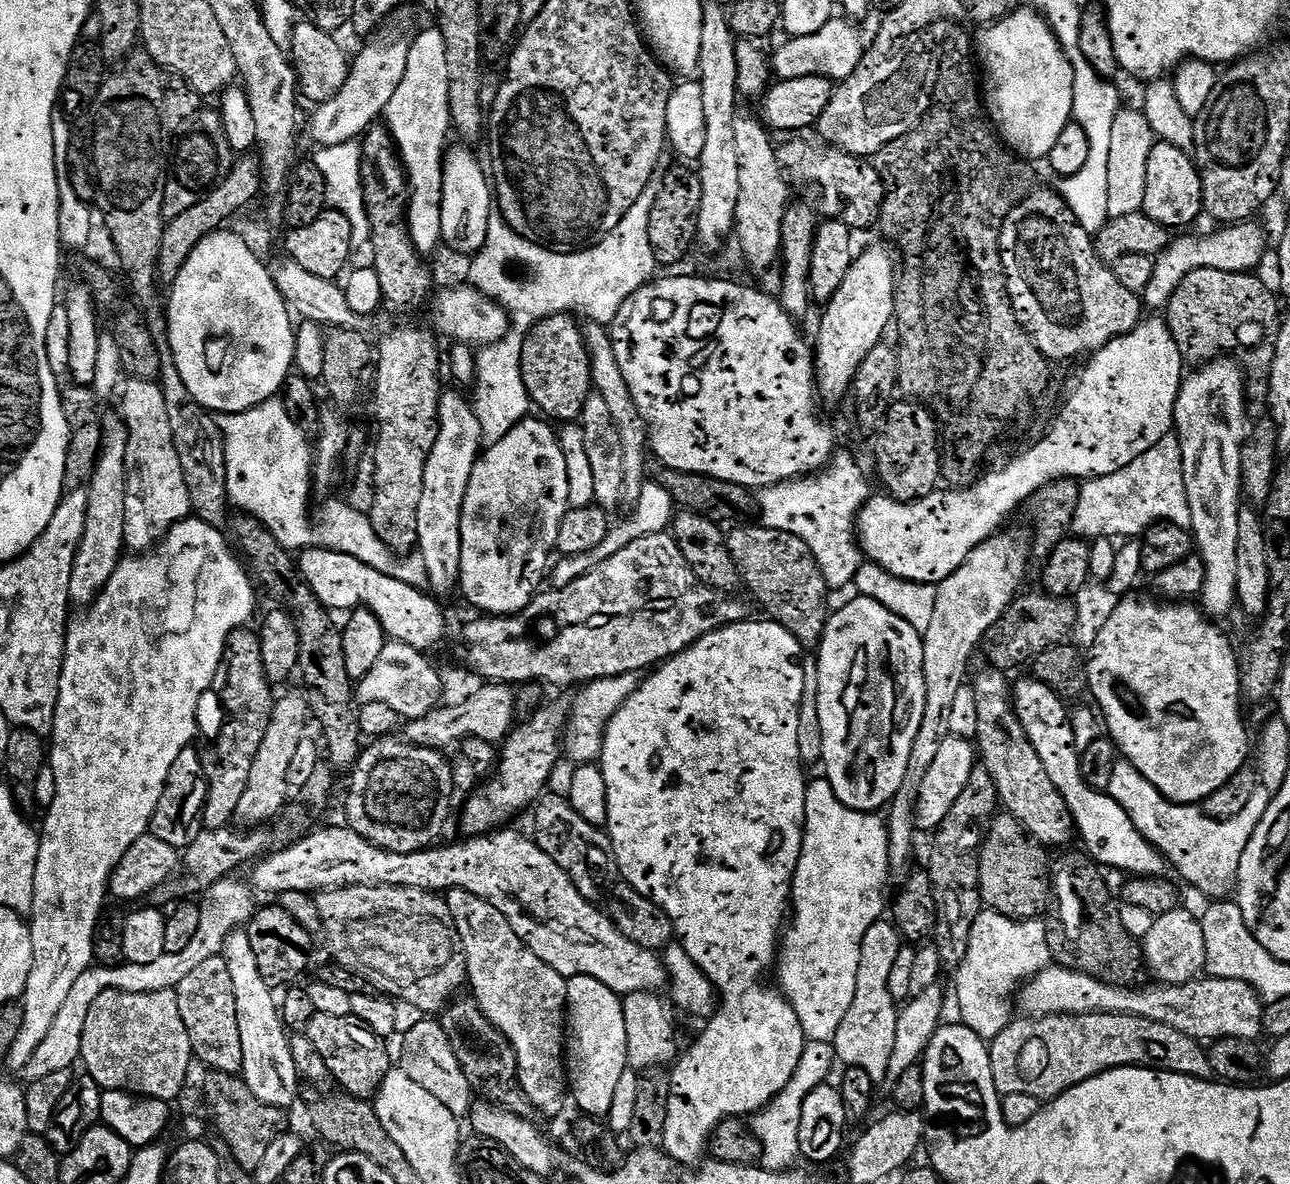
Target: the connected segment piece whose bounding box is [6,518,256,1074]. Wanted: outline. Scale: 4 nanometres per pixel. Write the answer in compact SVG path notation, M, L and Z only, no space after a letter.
M195 518L185 519L183 522L177 523L175 525L176 532L169 531L168 545L165 546L164 552L168 557L165 560L143 560L140 556L129 555L127 558L121 559L120 565L114 570L114 574L110 578L110 582L106 582L106 586L98 594L98 598L93 604L83 613L84 616L81 620L73 619L68 625L68 634L64 637L64 661L62 662L62 674L60 675L60 689L58 690L58 702L56 703L56 709L54 710L54 722L52 723L52 731L50 733L50 766L54 770L54 780L57 782L57 794L54 795L54 802L46 810L46 815L48 816L44 820L44 832L39 833L40 837L40 849L38 850L38 862L36 863L36 873L34 874L34 898L32 899L30 905L30 927L32 930L32 969L30 970L30 978L26 982L26 990L22 997L22 1007L24 1013L22 1014L22 1030L18 1030L18 1038L14 1038L14 1046L10 1046L10 1052L8 1054L7 1067L12 1067L16 1074L23 1073L24 1067L30 1062L30 1058L33 1057L34 1052L38 1047L42 1046L42 1042L46 1039L46 1034L49 1034L50 1028L54 1026L54 1020L58 1016L58 1010L65 1005L66 998L69 997L70 990L73 989L74 982L81 977L82 972L87 970L87 968L93 967L94 957L92 955L92 943L96 941L96 926L100 923L102 919L102 909L105 907L104 896L109 891L109 880L119 866L119 862L122 860L123 856L128 850L130 850L132 844L142 838L142 836L151 829L152 826L152 815L154 810L158 806L158 798L162 798L162 790L164 789L164 783L166 778L170 774L170 766L174 766L174 762L178 758L178 754L182 754L182 750L189 747L193 743L192 739L196 736L196 711L200 708L200 699L204 696L204 691L212 684L212 679L216 676L216 671L221 671L222 665L226 660L226 649L228 647L228 639L230 634L235 628L243 628L249 623L248 619L256 612L256 604L252 600L244 600L240 605L236 605L232 601L232 552L228 549L228 544L224 541L224 532L210 527L204 520L198 520Z

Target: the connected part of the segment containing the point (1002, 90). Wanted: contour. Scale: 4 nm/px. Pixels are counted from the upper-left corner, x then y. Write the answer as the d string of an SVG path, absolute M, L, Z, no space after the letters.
M1019 8L1009 12L1004 19L981 27L980 33L975 33L974 36L974 52L978 57L979 67L988 71L986 108L995 131L1004 131L1004 136L1008 136L1008 140L1011 141L1015 155L1029 162L1037 162L1036 160L1043 161L1049 156L1055 142L1061 137L1062 130L1065 130L1069 121L1073 119L1074 70L1071 69L1064 48L1052 31L1051 25L1032 8Z

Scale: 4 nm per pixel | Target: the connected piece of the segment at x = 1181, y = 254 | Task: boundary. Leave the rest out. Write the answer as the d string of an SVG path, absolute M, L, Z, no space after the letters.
M1254 222L1228 226L1209 236L1197 236L1195 234L1177 236L1180 237L1177 240L1175 237L1168 247L1155 257L1149 285L1142 293L1142 304L1145 309L1167 309L1170 298L1174 298L1174 290L1178 290L1182 278L1186 278L1186 274L1190 274L1194 270L1213 268L1227 272L1252 272L1258 268L1264 252L1270 248L1267 233L1263 227Z

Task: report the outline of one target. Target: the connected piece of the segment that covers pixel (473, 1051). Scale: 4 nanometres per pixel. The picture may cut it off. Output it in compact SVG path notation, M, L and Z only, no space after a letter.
M453 999L452 1003L439 1013L438 1019L446 1030L446 1036L450 1038L450 1044L454 1046L454 1054L458 1054L458 1062L473 1093L480 1095L481 1092L485 1101L495 1102L520 1116L528 1116L530 1105L520 1087L519 1066L510 1042L479 1008L476 999L460 999Z

